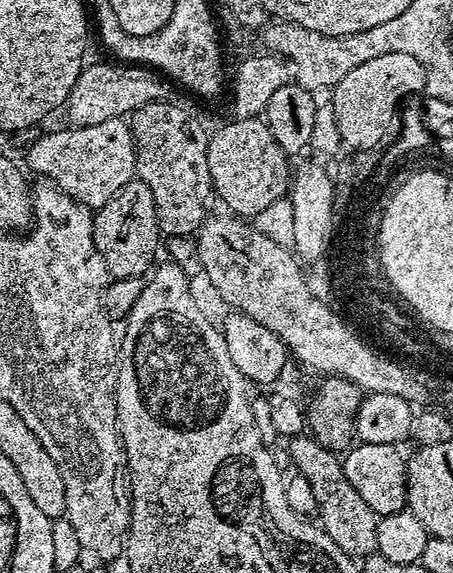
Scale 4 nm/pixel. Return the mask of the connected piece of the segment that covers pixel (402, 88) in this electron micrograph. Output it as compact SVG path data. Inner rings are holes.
M382 54L382 58L374 58L364 65L350 70L342 82L338 82L330 92L330 103L336 119L336 130L341 141L344 140L352 148L376 148L384 140L384 135L398 120L398 113L402 108L402 101L413 94L425 91L427 71L418 58L410 58L410 54Z

